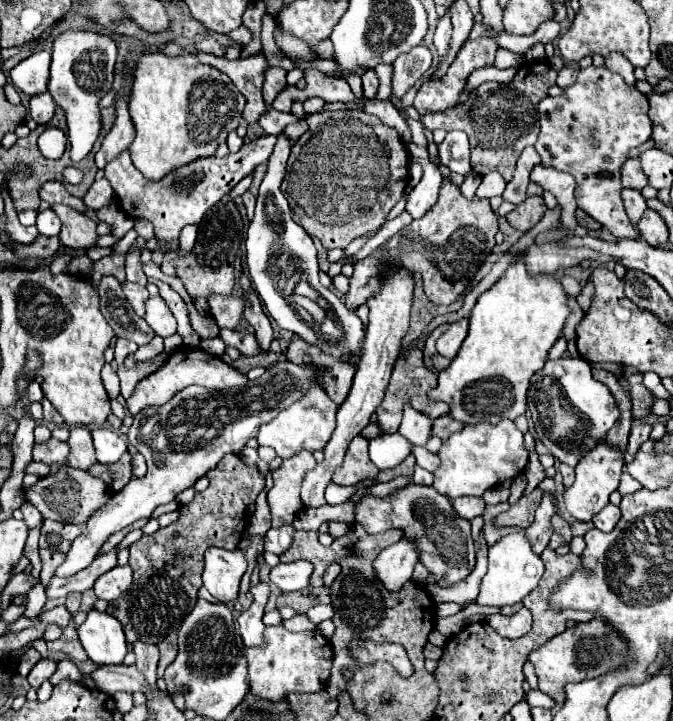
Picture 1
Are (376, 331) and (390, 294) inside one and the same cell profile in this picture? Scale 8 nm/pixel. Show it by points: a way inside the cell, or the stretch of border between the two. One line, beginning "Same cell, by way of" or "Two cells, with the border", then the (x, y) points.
Same cell, by way of (386, 313)

